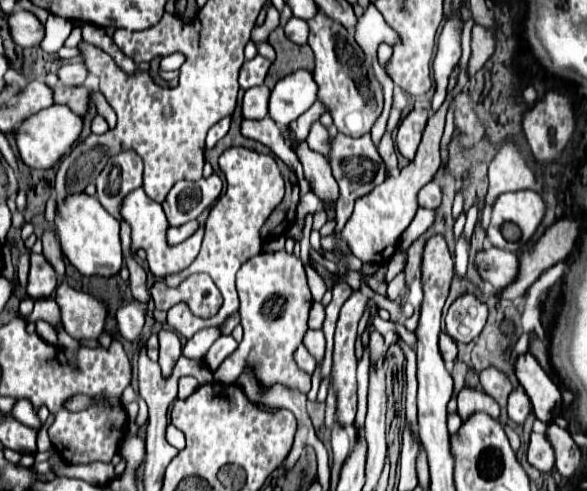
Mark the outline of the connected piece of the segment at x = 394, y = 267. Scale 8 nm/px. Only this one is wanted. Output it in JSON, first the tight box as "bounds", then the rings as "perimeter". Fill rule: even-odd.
{"bounds":[385,249,407,283],"perimeter":[[[398,249],[388,262],[385,280],[389,283],[402,269],[407,261],[407,250]]]}

